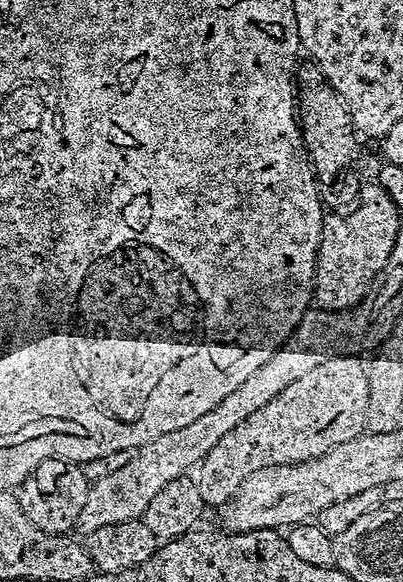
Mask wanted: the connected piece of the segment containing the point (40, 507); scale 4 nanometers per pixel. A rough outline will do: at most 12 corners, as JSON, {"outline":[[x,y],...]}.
{"outline":[[48,459],[16,496],[40,531],[77,526],[91,484],[79,462]]}

